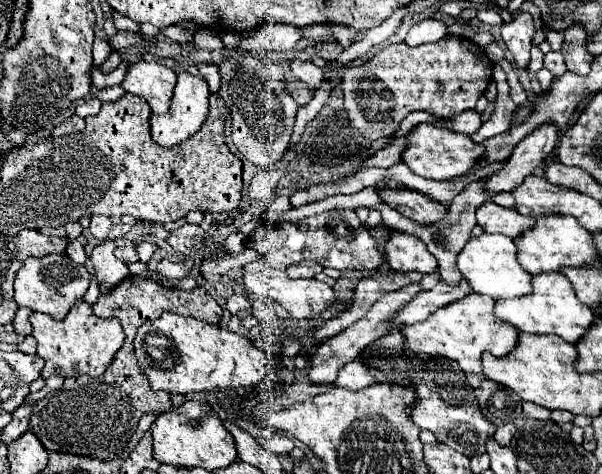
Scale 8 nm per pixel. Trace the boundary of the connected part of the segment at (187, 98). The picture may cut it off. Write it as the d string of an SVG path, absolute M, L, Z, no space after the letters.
M181 73L179 81L177 81L177 87L175 87L175 95L171 99L169 112L164 115L153 113L151 119L149 119L151 137L159 147L173 149L173 147L181 145L183 141L187 141L189 137L193 137L201 129L203 121L207 119L207 113L209 113L209 87L207 87L207 81L199 79L191 73Z

